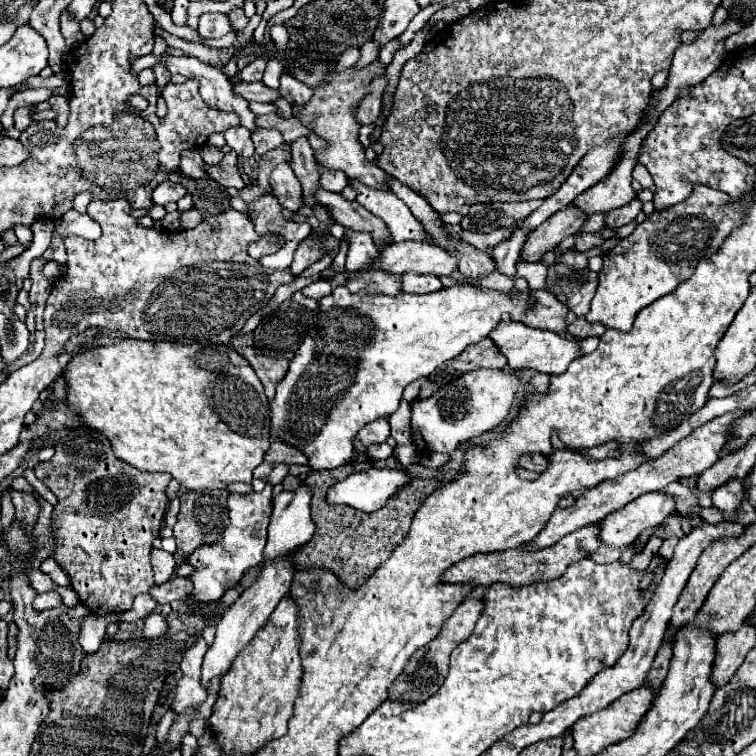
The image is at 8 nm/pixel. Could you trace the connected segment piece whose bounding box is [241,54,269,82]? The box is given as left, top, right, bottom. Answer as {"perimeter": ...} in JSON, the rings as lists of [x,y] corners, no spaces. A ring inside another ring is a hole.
{"perimeter":[[[261,54],[259,58],[255,58],[251,64],[247,64],[247,66],[241,70],[241,78],[243,78],[245,82],[255,82],[255,80],[261,80],[267,60],[269,60],[269,56],[267,56],[267,54]]]}

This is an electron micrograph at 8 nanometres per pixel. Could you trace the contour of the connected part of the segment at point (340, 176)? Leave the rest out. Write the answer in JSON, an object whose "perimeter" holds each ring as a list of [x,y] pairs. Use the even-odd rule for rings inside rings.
{"perimeter":[[[319,166],[319,170],[321,170],[321,188],[323,190],[339,194],[349,184],[349,178],[343,172],[333,172],[333,170],[323,168],[323,166]]]}

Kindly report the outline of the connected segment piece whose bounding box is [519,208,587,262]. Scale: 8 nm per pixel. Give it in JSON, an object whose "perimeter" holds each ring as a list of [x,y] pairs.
{"perimeter":[[[563,208],[555,212],[541,228],[529,232],[529,240],[525,240],[525,248],[521,248],[521,262],[539,262],[545,252],[553,250],[563,238],[579,232],[587,218],[577,212],[577,208]]]}

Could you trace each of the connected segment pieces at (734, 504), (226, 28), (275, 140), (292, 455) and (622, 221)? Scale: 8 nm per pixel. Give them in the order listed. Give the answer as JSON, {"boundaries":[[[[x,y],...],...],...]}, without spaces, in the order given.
{"boundaries":[[[[731,480],[713,492],[713,506],[723,514],[723,520],[733,522],[743,502],[741,480]]],[[[201,14],[199,18],[199,34],[203,38],[221,38],[233,32],[227,14]]],[[[259,128],[251,132],[251,140],[255,144],[255,154],[263,156],[265,152],[277,148],[279,144],[283,144],[283,136],[279,130],[267,130],[267,128]]],[[[273,442],[271,448],[265,454],[265,462],[269,464],[305,464],[305,454],[295,450],[293,446],[281,444],[281,442]]],[[[635,198],[627,206],[609,212],[605,218],[605,228],[621,228],[621,226],[633,222],[639,212],[641,212],[641,202]]]]}

